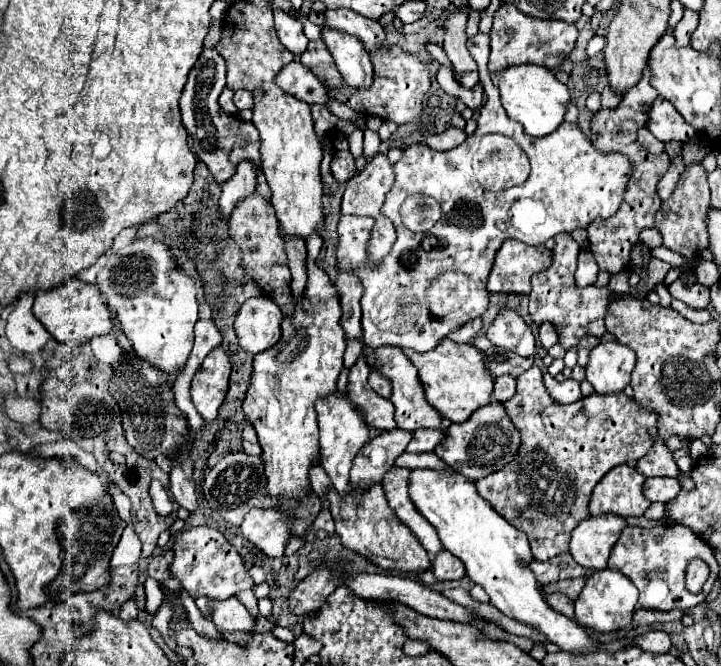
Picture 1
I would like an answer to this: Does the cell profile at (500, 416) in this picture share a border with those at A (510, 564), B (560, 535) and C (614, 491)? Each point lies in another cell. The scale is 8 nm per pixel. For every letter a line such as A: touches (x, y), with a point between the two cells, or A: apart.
A: touches (465, 476)
B: touches (518, 446)
C: apart

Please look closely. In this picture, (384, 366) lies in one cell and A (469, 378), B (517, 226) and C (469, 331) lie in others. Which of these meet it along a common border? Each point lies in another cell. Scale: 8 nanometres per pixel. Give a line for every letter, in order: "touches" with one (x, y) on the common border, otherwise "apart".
A: touches (421, 384)
B: touches (390, 345)
C: apart

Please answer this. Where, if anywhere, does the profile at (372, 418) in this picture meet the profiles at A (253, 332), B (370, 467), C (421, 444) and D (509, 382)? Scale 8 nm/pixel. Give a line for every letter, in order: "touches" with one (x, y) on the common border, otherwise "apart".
A: apart
B: touches (387, 430)
C: apart
D: apart

